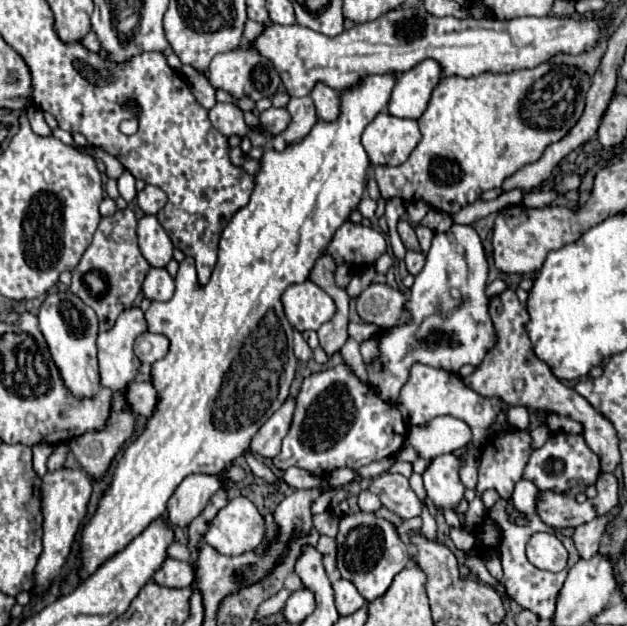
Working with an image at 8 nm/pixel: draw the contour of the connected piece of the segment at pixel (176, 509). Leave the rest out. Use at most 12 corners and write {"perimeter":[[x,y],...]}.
{"perimeter":[[192,474],[166,504],[170,526],[188,526],[222,486],[218,476]]}

